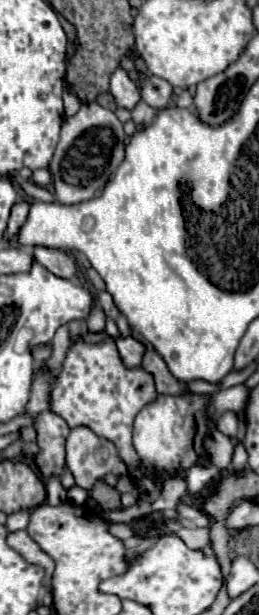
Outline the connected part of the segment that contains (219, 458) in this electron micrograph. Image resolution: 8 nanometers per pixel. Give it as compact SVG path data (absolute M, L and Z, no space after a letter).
M214 432L208 438L206 448L208 448L208 460L210 460L210 464L214 464L220 470L226 470L230 466L232 454L234 454L234 440L226 438L220 432Z

